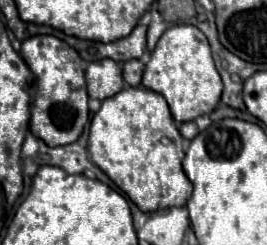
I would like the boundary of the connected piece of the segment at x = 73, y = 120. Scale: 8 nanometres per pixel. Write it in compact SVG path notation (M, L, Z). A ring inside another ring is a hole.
M55 36L27 38L21 46L21 58L37 78L37 96L31 104L29 132L51 148L77 142L89 122L89 96L85 86L87 62L67 42Z

